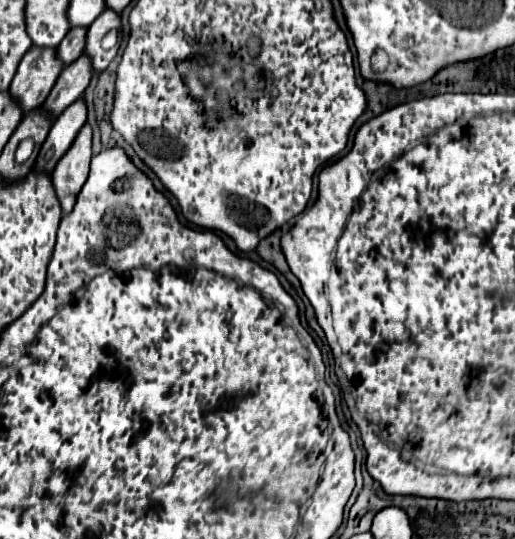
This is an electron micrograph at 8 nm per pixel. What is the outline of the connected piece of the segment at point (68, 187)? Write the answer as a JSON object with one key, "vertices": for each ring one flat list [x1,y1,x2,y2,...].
{"vertices":[[84,125,78,133,74,145,68,149,66,157,62,157,52,171,52,183,56,197,60,201,62,213,68,215,76,203,76,197,86,183,88,169,90,169,90,157,92,157,92,129,90,125]]}

